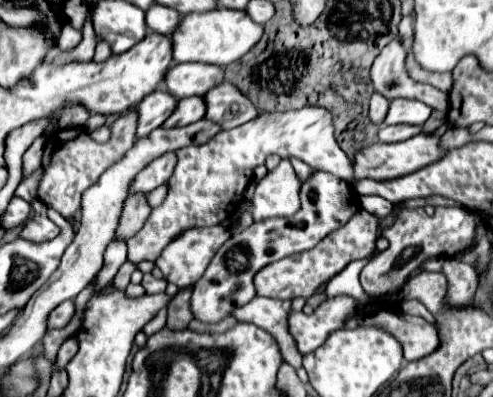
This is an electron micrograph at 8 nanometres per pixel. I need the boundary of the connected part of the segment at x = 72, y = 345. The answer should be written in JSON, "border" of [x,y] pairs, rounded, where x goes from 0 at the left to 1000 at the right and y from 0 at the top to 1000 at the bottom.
{"border":[[[146,846],[146,851],[138,851],[138,856],[126,866],[126,877],[122,877],[122,887],[118,887],[118,912],[114,912],[114,922],[118,922],[118,927],[130,927],[154,887],[158,887],[158,851]]]}

